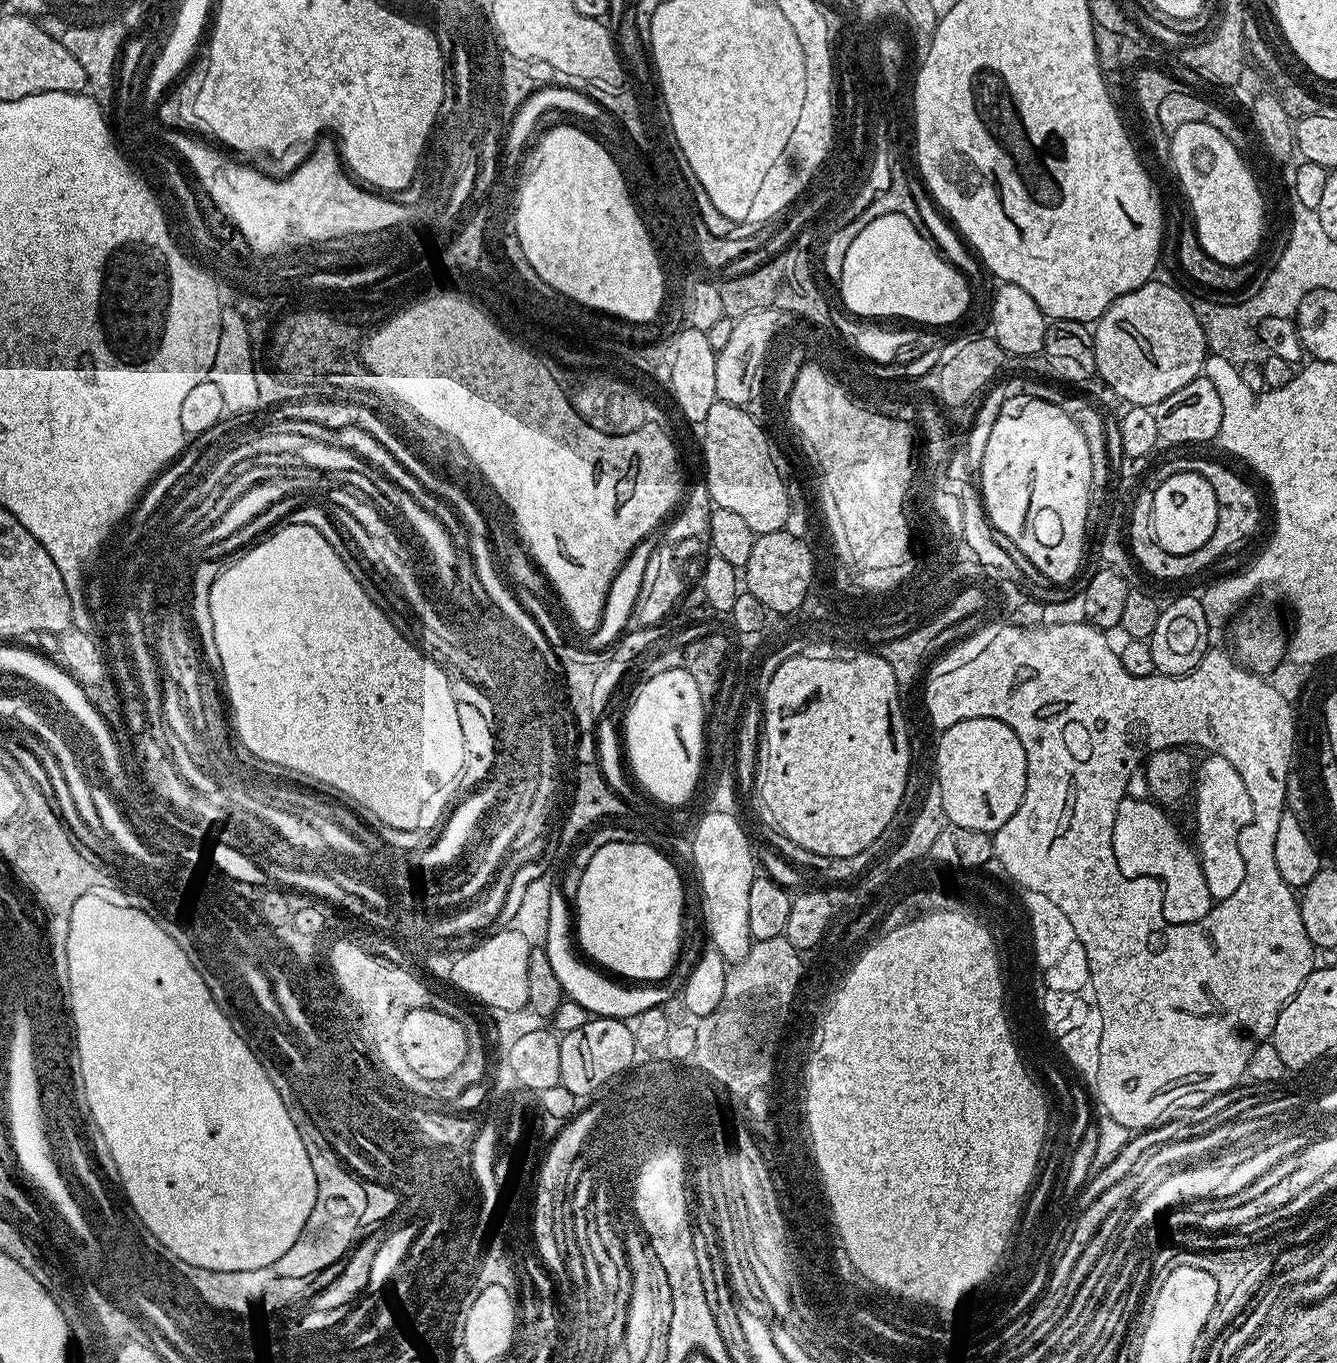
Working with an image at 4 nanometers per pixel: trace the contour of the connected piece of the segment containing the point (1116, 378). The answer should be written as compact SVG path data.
M1146 283L1138 290L1119 296L1094 324L1096 372L1112 387L1113 394L1121 396L1128 406L1152 408L1170 398L1174 390L1182 390L1186 382L1203 373L1204 360L1210 354L1193 301L1188 301L1178 289L1168 284L1156 283Z

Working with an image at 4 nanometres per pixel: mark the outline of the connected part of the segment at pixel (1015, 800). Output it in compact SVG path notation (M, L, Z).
M974 718L973 720L958 721L954 726L943 729L939 736L940 741L936 744L936 776L934 776L934 780L935 783L942 786L942 806L946 806L946 818L949 825L966 827L968 830L984 831L991 834L996 833L1018 810L1018 806L1022 802L1022 794L1026 790L1026 750L1022 746L1018 734L1014 734L1014 730L1010 726L1006 726L995 718Z

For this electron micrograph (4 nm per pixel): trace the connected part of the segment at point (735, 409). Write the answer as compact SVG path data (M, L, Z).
M718 402L710 406L702 431L711 503L738 514L749 524L750 530L765 536L785 527L789 503L782 472L774 466L767 449L770 436L760 429L759 422L744 406Z

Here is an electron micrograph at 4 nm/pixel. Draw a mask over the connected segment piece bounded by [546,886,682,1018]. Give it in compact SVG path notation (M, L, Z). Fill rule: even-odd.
M553 886L548 899L548 918L546 921L546 947L550 966L554 966L554 974L558 982L562 982L565 993L586 1009L589 1014L596 1016L614 1016L627 1018L634 1014L642 1014L642 1010L658 1008L671 996L677 995L682 988L681 977L673 974L663 982L652 982L647 986L625 986L615 979L609 978L603 971L597 970L591 963L583 964L578 957L572 953L574 948L574 916L570 911L570 900L564 897L560 886ZM612 979L612 980L607 980ZM620 983L620 984L615 984ZM628 987L628 988L623 988Z

